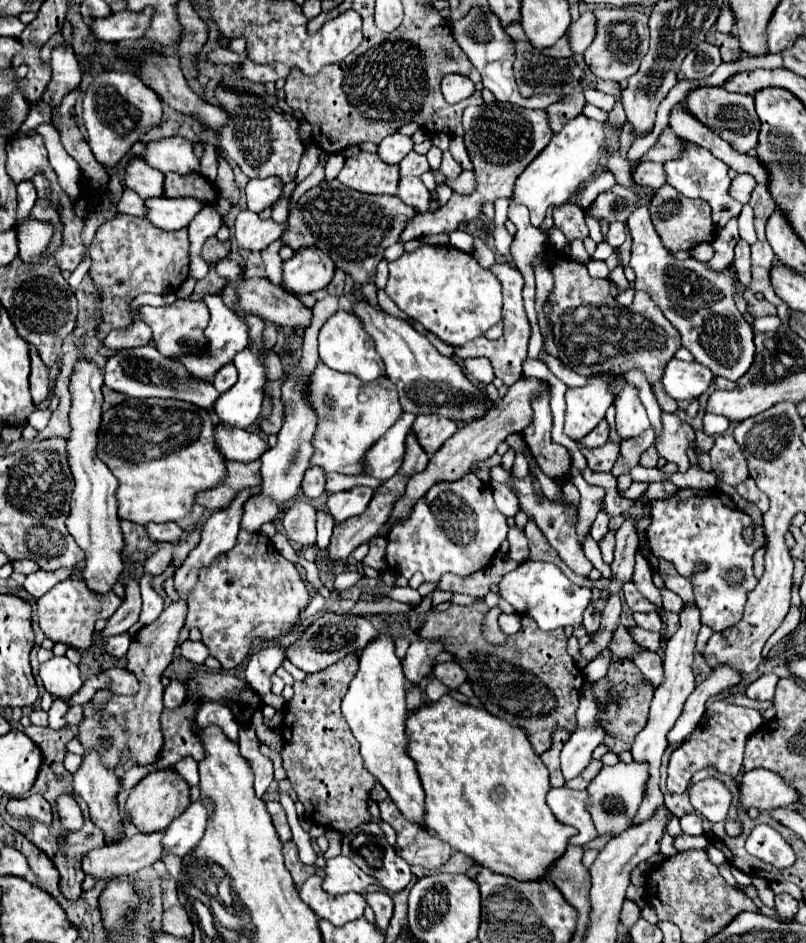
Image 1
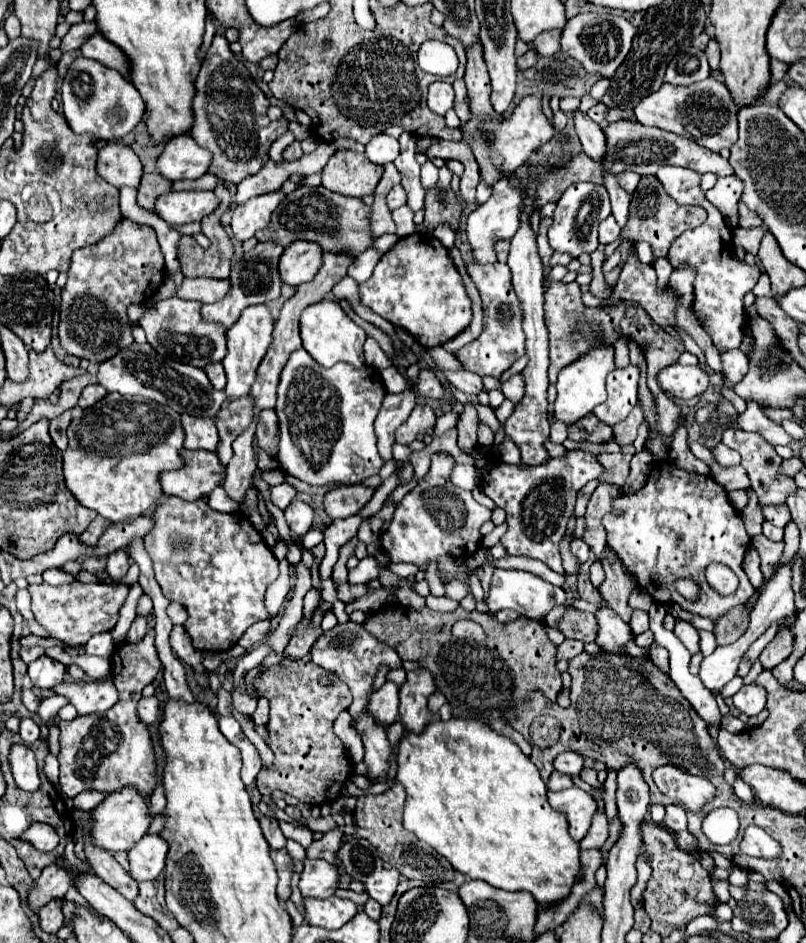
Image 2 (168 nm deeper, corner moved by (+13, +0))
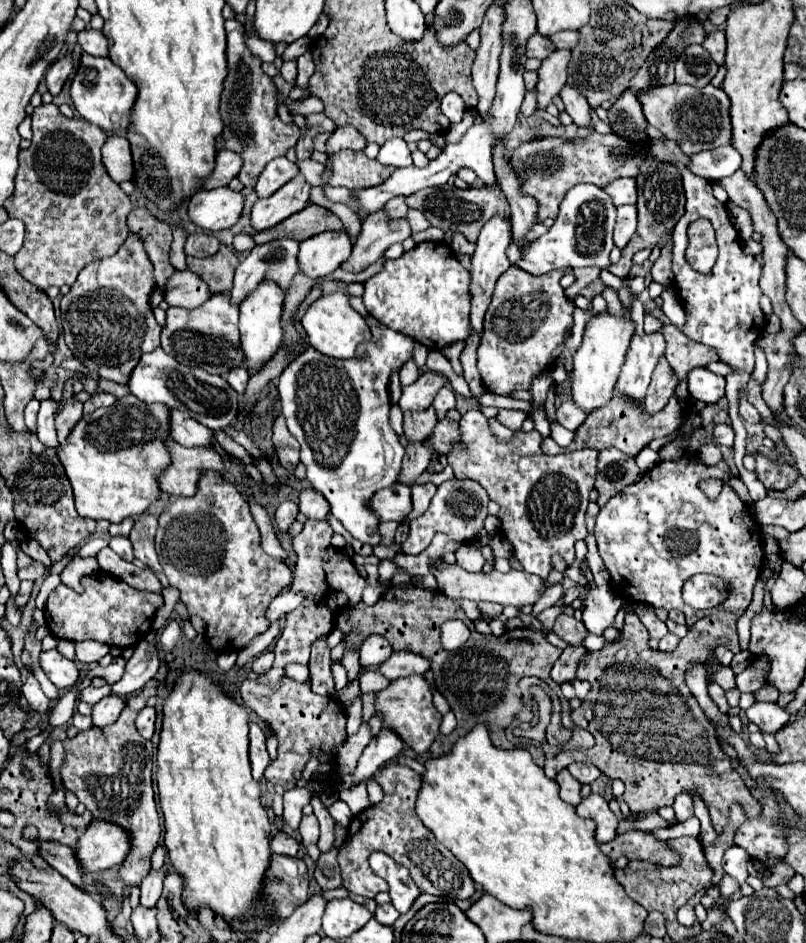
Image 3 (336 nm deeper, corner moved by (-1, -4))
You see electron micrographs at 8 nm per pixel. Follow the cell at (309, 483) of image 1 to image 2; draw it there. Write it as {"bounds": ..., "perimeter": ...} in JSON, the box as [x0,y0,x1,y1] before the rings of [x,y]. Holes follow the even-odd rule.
{"bounds":[270,483,296,511],"perimeter":[[[280,483],[280,485],[276,485],[276,487],[270,487],[270,501],[272,501],[280,511],[284,511],[294,497],[296,497],[296,489],[294,489],[292,485],[288,485],[288,483]]]}

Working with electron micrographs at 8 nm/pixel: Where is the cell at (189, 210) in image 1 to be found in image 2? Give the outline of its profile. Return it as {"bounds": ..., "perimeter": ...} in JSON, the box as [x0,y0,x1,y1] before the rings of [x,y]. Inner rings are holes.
{"bounds":[156,191,218,225],"perimeter":[[[170,191],[158,197],[156,211],[170,225],[184,225],[214,213],[218,205],[214,191]]]}

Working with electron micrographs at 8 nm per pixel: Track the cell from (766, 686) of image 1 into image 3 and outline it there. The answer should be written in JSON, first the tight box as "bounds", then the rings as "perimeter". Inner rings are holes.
{"bounds":[746,701,790,733],"perimeter":[[[766,701],[754,703],[746,711],[746,717],[752,723],[756,723],[760,731],[766,731],[766,733],[776,733],[784,723],[790,721],[790,715],[778,703],[766,703]]]}

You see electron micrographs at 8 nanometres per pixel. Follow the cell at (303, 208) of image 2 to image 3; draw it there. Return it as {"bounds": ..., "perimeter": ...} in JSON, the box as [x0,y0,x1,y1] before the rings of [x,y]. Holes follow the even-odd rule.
{"bounds":[254,203,348,245],"perimeter":[[[308,203],[302,211],[290,215],[288,219],[284,219],[282,223],[278,223],[276,227],[262,231],[262,233],[254,233],[254,241],[258,245],[262,243],[270,243],[282,237],[294,239],[294,241],[304,241],[312,235],[324,233],[324,231],[344,231],[348,233],[348,229],[344,227],[344,223],[328,209],[316,203]]]}

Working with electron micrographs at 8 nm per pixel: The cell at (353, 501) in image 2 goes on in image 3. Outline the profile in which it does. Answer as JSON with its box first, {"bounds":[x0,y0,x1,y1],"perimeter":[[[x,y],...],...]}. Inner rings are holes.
{"bounds":[368,483,412,523],"perimeter":[[[394,483],[392,487],[380,489],[368,499],[368,507],[380,517],[380,521],[398,521],[402,523],[412,511],[410,487],[404,483]]]}

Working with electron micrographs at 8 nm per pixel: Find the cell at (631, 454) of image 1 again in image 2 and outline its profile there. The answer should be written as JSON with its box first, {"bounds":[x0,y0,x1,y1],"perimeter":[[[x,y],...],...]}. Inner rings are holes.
{"bounds":[614,403,644,447],"perimeter":[[[636,403],[634,411],[630,411],[630,415],[614,425],[614,441],[622,447],[626,447],[628,443],[632,443],[636,439],[636,431],[638,431],[638,425],[644,421],[644,411],[642,411],[642,405]]]}

